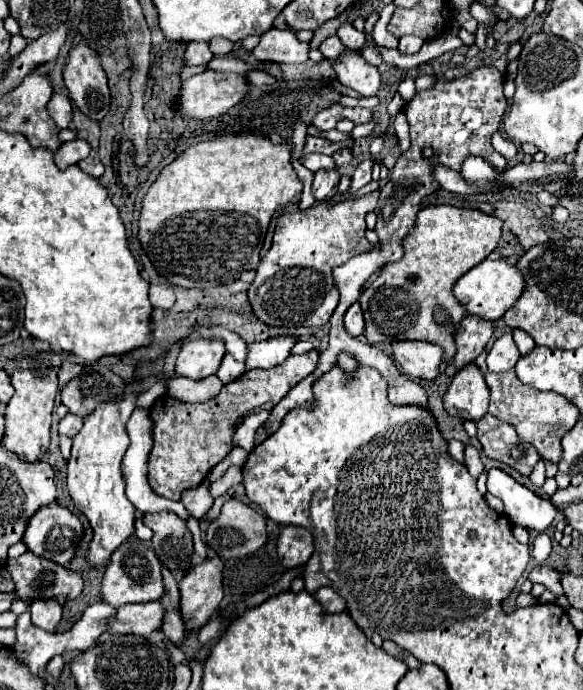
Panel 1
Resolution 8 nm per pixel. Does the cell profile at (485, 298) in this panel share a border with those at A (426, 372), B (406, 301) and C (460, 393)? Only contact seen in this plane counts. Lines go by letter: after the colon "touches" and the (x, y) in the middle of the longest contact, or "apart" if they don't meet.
A: apart
B: touches (461, 276)
C: apart

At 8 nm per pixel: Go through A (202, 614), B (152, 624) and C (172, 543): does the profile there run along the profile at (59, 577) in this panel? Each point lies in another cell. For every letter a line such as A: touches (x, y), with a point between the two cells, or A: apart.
A: apart
B: apart
C: apart

